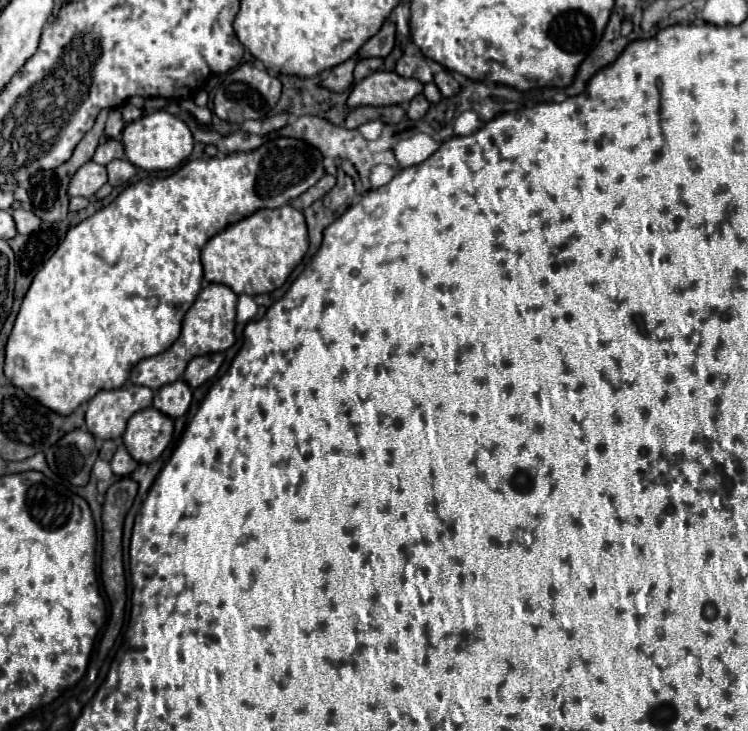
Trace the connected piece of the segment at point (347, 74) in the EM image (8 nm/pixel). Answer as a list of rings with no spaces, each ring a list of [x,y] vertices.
[[[359,55],[347,59],[345,63],[337,65],[335,69],[331,69],[331,73],[327,73],[327,77],[323,77],[321,85],[329,87],[333,91],[345,91],[345,89],[349,89],[351,83],[353,83],[353,69],[355,69],[357,61],[359,61]]]

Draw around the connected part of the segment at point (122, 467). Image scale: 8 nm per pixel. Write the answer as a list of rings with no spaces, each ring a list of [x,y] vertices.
[[[119,443],[117,451],[115,451],[113,459],[111,459],[111,469],[113,469],[113,473],[119,475],[119,477],[127,477],[127,475],[131,475],[131,473],[137,469],[137,465],[139,465],[139,463],[129,455],[129,451],[125,449],[125,445]]]

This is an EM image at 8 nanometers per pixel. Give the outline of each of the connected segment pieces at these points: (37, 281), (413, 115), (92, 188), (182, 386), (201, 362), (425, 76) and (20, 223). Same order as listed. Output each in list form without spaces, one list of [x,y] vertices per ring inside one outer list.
[[[273,135],[273,137],[267,137],[261,147],[257,147],[249,153],[229,153],[225,157],[187,161],[183,167],[179,167],[175,173],[171,173],[167,177],[159,177],[159,179],[147,177],[147,179],[131,183],[109,205],[105,205],[95,215],[91,215],[89,219],[85,219],[79,225],[75,225],[73,229],[69,229],[63,243],[57,247],[57,251],[51,255],[51,259],[35,275],[35,279],[33,279],[33,283],[31,283],[31,287],[29,287],[29,291],[21,303],[19,315],[15,319],[13,331],[11,331],[9,341],[7,341],[7,357],[5,357],[7,379],[11,379],[11,383],[15,387],[21,387],[29,397],[37,399],[39,403],[57,411],[59,415],[73,413],[81,403],[93,399],[103,389],[119,389],[129,379],[133,365],[137,365],[145,357],[153,357],[153,355],[163,353],[165,349],[169,349],[177,341],[177,337],[181,333],[183,317],[201,291],[201,283],[203,283],[201,249],[203,249],[203,245],[213,235],[217,235],[221,229],[225,229],[231,223],[237,223],[239,219],[251,215],[257,209],[273,209],[273,207],[281,207],[281,205],[291,203],[301,193],[305,193],[309,187],[313,187],[323,175],[325,175],[325,167],[323,167],[321,151],[317,151],[315,147],[311,147],[309,143],[305,143],[301,139]]]
[[[421,93],[421,95],[415,95],[415,97],[411,99],[409,107],[407,107],[407,115],[409,115],[409,119],[421,119],[421,117],[427,113],[429,105],[431,105],[431,103],[425,99],[423,93]]]
[[[93,161],[81,165],[77,173],[71,177],[67,193],[69,197],[81,195],[81,197],[91,197],[97,193],[97,189],[107,183],[107,171],[103,165],[97,165]]]
[[[177,379],[177,383],[169,383],[169,387],[161,387],[161,391],[155,393],[153,407],[169,417],[181,417],[189,409],[191,403],[191,387]]]
[[[219,353],[217,355],[201,355],[197,359],[191,359],[189,367],[185,369],[183,379],[191,387],[199,387],[199,385],[203,385],[205,381],[209,381],[217,373],[217,369],[221,367],[221,363],[223,363],[223,357]]]
[[[403,55],[399,61],[397,61],[397,69],[395,69],[401,77],[413,77],[421,83],[429,83],[433,81],[433,71],[427,63],[425,57],[421,55],[413,55],[413,57],[407,57]]]
[[[15,209],[13,219],[15,219],[17,231],[21,235],[29,235],[29,233],[37,231],[41,225],[41,219],[37,219],[37,215],[33,215],[33,211],[25,211],[25,209]]]

